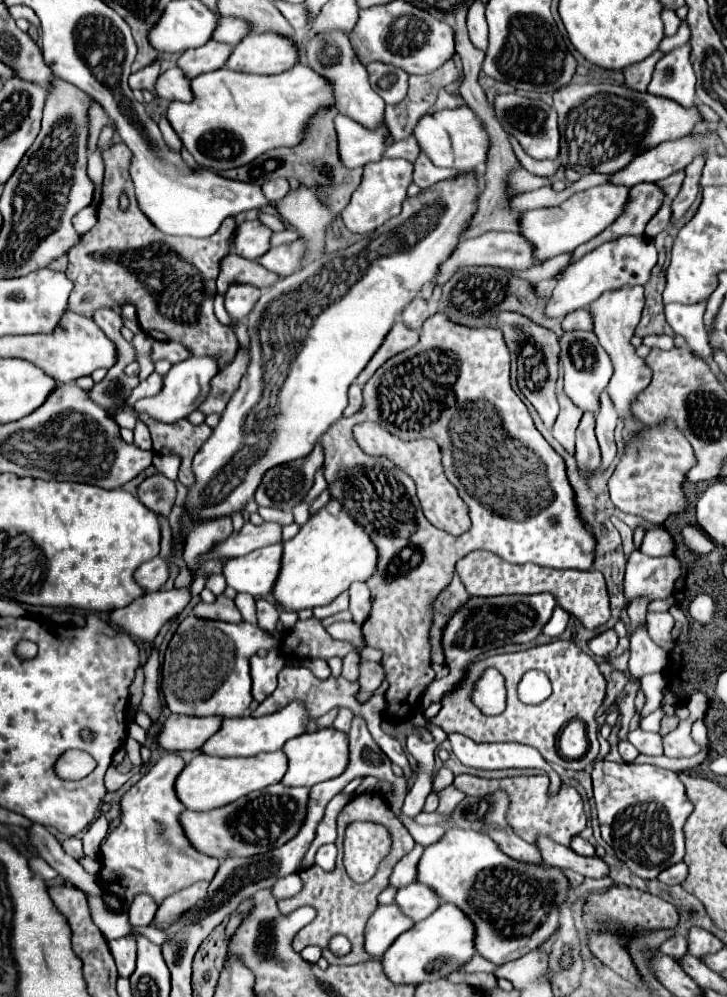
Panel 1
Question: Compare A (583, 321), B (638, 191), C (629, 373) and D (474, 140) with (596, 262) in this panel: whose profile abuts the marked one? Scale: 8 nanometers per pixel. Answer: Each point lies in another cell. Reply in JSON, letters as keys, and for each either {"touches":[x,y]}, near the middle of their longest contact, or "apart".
{"A":{"touches":[575,310]},"B":{"touches":[605,242]},"C":{"touches":[613,290]},"D":"apart"}

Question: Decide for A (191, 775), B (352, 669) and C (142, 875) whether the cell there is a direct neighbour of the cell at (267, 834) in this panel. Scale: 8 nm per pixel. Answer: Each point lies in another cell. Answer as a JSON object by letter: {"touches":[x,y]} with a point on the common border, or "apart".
{"A":{"touches":[233,800]},"B":"apart","C":{"touches":[190,843]}}

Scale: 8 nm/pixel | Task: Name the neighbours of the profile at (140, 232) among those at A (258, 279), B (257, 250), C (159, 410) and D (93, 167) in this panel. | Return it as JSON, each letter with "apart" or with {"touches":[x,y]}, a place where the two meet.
{"A":{"touches":[215,284]},"B":{"touches":[232,238]},"C":{"touches":[208,356]},"D":{"touches":[103,166]}}

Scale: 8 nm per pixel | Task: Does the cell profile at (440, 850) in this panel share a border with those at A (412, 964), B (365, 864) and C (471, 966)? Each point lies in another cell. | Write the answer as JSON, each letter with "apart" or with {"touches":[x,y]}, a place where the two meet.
{"A":{"touches":[468,918]},"B":"apart","C":{"touches":[487,959]}}

